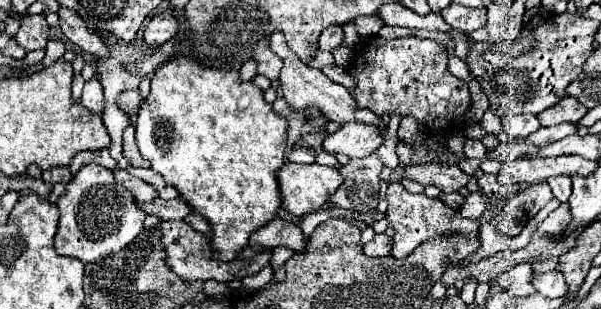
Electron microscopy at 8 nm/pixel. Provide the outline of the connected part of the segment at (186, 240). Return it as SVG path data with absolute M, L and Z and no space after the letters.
M167 220L167 222L161 222L159 226L159 232L163 236L163 244L165 244L165 252L167 252L167 264L173 268L175 274L179 274L185 282L193 282L193 280L217 280L217 282L231 282L231 280L241 280L243 276L249 276L249 274L255 274L259 270L263 270L269 262L271 262L271 256L273 252L271 250L263 250L247 260L241 260L241 258L235 258L231 262L223 262L223 260L217 260L211 256L211 244L207 242L207 238L193 230L189 224L185 224L183 220Z

